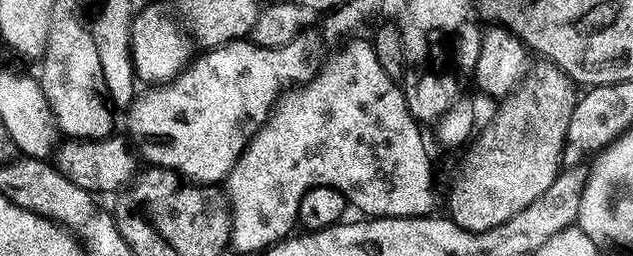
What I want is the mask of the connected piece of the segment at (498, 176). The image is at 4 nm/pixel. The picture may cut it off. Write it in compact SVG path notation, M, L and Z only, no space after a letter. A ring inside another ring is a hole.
M539 63L510 94L502 97L503 105L496 110L487 129L480 136L478 133L466 149L459 181L451 188L449 211L452 222L465 230L485 232L501 226L501 222L509 222L529 202L545 194L561 171L566 131L577 101L577 85L556 64Z

